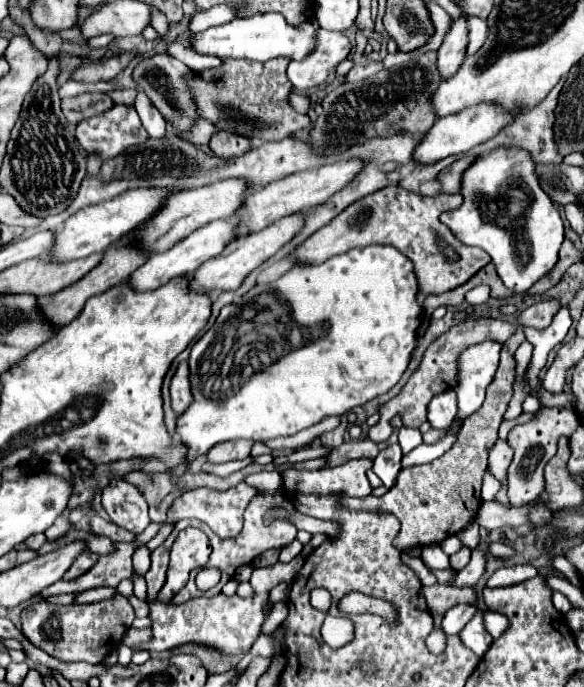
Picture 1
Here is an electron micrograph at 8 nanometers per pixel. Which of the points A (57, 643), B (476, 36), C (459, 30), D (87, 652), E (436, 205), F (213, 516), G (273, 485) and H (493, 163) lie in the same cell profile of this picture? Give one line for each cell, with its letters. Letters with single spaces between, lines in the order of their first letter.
A D
B
C
E
F
G
H

